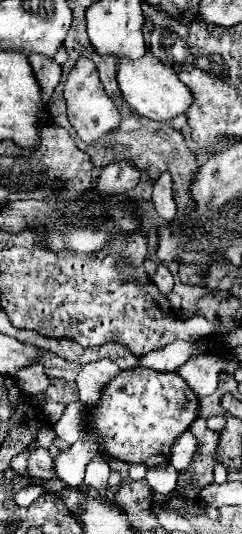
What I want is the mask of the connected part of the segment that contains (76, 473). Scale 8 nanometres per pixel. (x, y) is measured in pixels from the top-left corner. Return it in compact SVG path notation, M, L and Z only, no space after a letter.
M87 431L85 438L77 440L73 446L69 446L67 450L61 450L53 458L53 472L55 472L53 478L67 486L73 486L73 488L83 486L85 466L95 456L101 456L101 446L97 444L96 436Z

